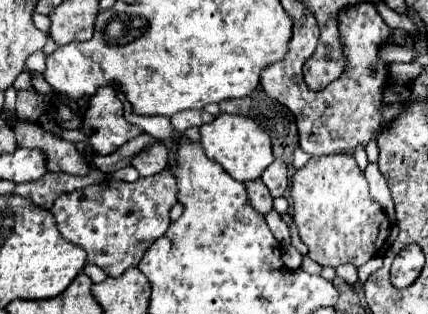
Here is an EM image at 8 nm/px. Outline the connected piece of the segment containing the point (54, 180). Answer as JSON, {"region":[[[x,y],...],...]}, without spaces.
{"region":[[[92,167],[90,175],[86,175],[82,179],[72,177],[72,175],[44,175],[42,179],[38,179],[34,183],[20,183],[20,185],[16,185],[16,193],[22,195],[22,197],[32,199],[34,203],[38,203],[44,209],[52,209],[54,201],[60,195],[66,195],[74,189],[98,183],[102,179],[106,179],[106,175]]]}

